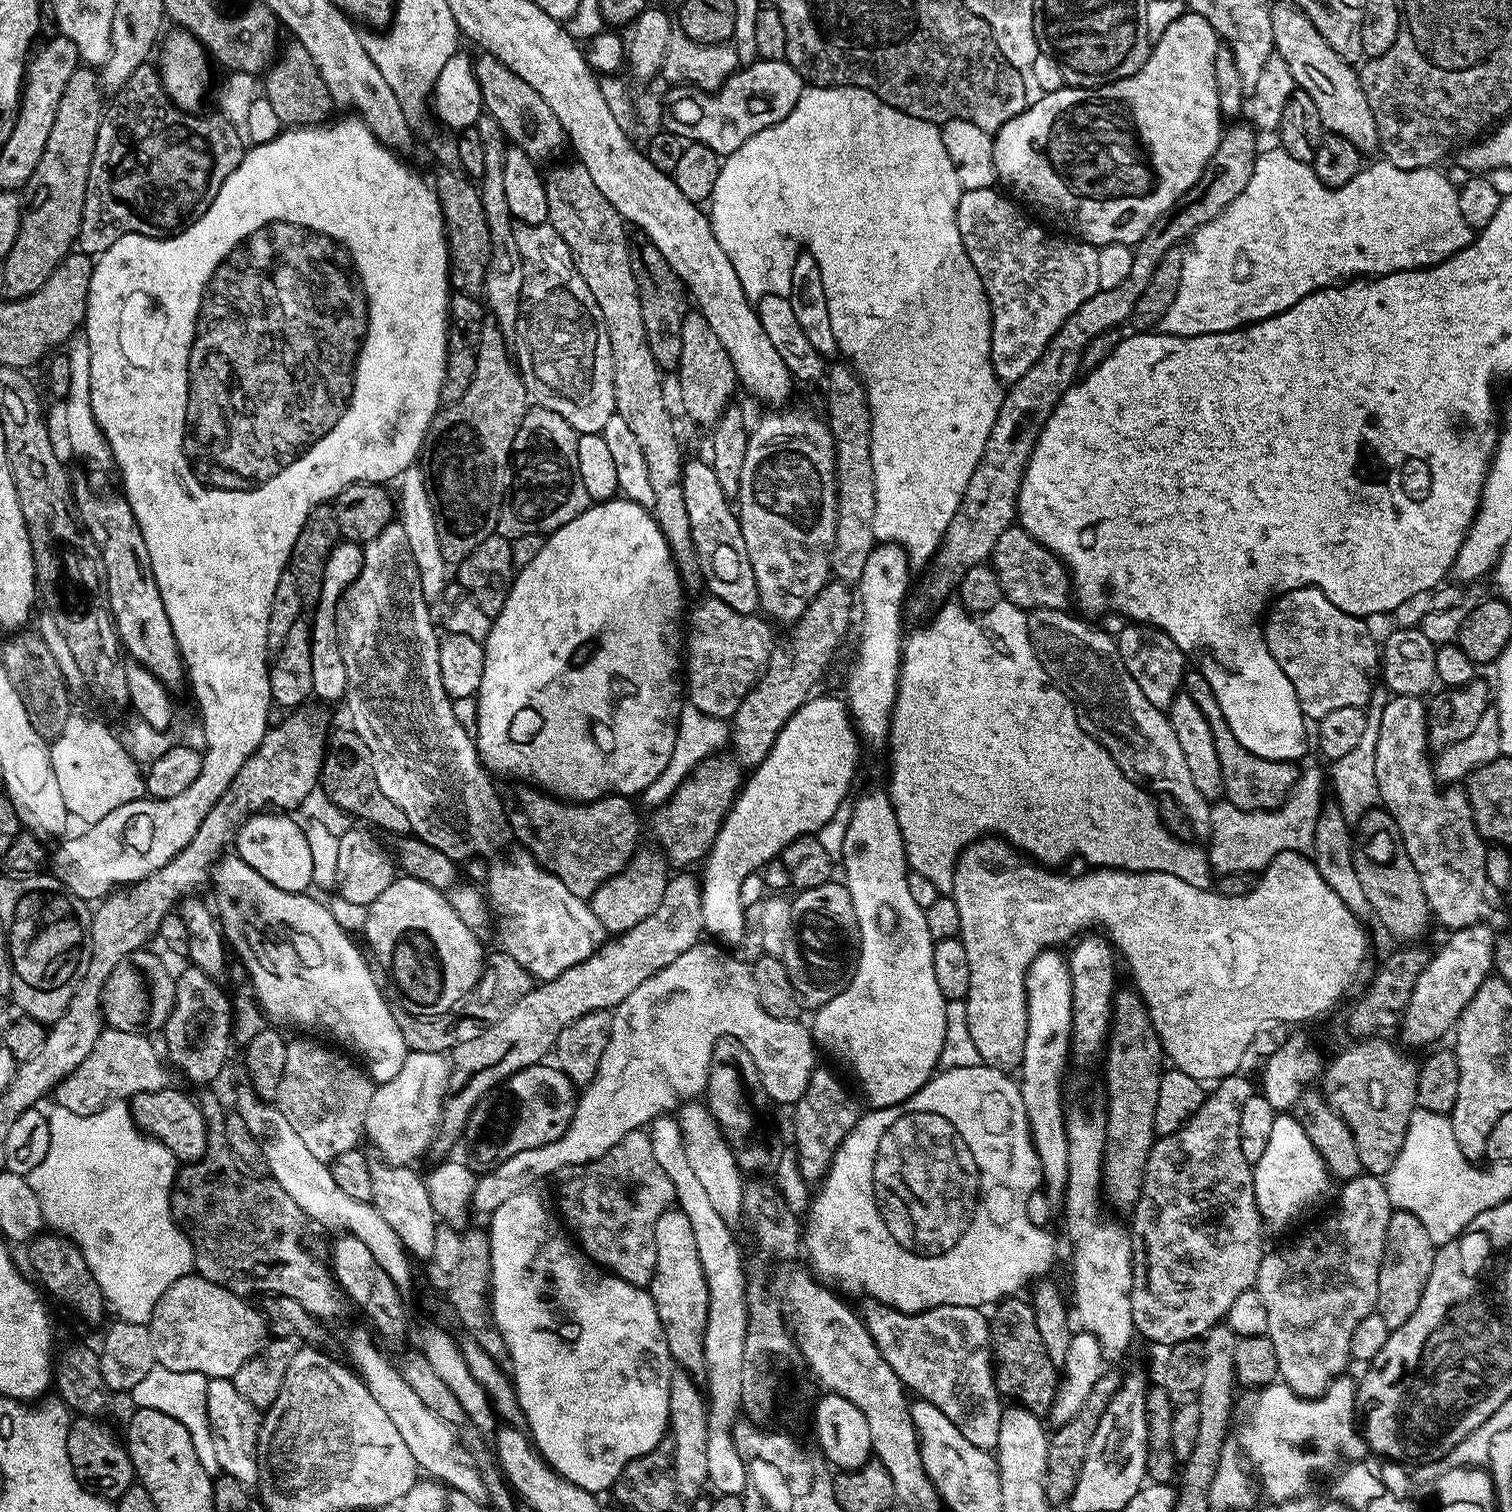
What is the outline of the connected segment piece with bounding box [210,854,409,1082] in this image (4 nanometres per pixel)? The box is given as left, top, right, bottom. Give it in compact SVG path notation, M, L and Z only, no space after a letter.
M235 854L221 855L212 865L210 884L216 887L215 907L218 912L228 912L228 916L218 916L222 936L228 933L228 924L232 924L232 920L240 924L236 932L244 936L244 952L236 952L236 940L226 941L227 951L234 954L237 966L244 968L243 983L254 990L262 1014L277 1025L289 1024L292 1028L305 1028L308 1031L305 1033L321 1032L337 1040L332 1042L341 1049L357 1052L352 1054L363 1061L373 1081L393 1080L402 1070L409 1048L391 1014L389 1002L384 1001L382 988L375 982L369 961L364 960L359 946L344 933L335 914L326 905L319 904L312 894L278 890L274 882L266 882L258 870Z

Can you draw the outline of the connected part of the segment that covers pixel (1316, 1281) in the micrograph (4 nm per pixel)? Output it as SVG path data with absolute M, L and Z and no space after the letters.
M1361 1174L1353 1180L1345 1180L1339 1185L1340 1209L1333 1216L1328 1216L1317 1228L1309 1230L1305 1236L1300 1236L1289 1248L1280 1248L1277 1252L1272 1250L1265 1251L1262 1262L1258 1266L1258 1278L1254 1285L1256 1293L1266 1302L1266 1314L1270 1317L1268 1327L1268 1337L1270 1342L1274 1342L1274 1350L1278 1354L1279 1379L1285 1384L1289 1384L1299 1396L1305 1398L1315 1398L1325 1395L1335 1385L1339 1376L1345 1375L1349 1371L1348 1364L1353 1363L1352 1358L1352 1339L1354 1330L1358 1330L1358 1322L1376 1311L1376 1299L1378 1298L1378 1278L1380 1277L1380 1267L1384 1261L1384 1247L1386 1246L1386 1226L1390 1226L1390 1218L1393 1214L1388 1185L1381 1177Z

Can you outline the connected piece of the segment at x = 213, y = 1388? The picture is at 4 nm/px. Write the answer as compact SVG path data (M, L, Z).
M231 1379L208 1381L208 1397L206 1398L208 1421L214 1442L214 1460L220 1463L219 1471L225 1476L233 1476L238 1482L246 1486L259 1485L262 1464L256 1451L256 1438L261 1413L250 1402L242 1398Z

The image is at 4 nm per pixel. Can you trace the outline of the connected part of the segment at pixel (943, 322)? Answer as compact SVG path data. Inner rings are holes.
M808 86L786 119L752 135L738 150L732 151L721 161L710 201L710 219L714 232L720 232L720 228L724 228L724 220L728 220L728 204L732 204L732 216L740 220L740 224L736 224L734 270L742 282L745 296L749 292L758 292L764 296L764 288L773 292L776 284L780 284L780 288L787 294L791 293L792 285L784 280L784 276L768 280L768 264L776 264L772 272L784 272L788 264L794 264L801 249L807 250L814 262L818 262L818 270L822 274L822 290L826 290L826 310L830 310L830 330L834 330L836 347L839 355L850 362L856 375L864 383L868 409L872 411L870 458L875 486L874 534L880 542L899 542L913 565L927 565L935 557L945 532L952 527L956 511L967 495L970 475L974 474L982 458L986 438L990 438L994 418L998 418L998 410L1006 395L1005 385L992 368L994 308L988 303L986 282L978 274L972 257L966 254L966 246L962 242L962 234L956 221L961 191L956 167L954 162L950 162L950 154L946 154L946 146L942 146L942 134L937 125L931 124L929 120L899 112L897 108L878 99L874 93L867 92L864 88ZM888 515L896 516L896 524L884 528L884 516Z

